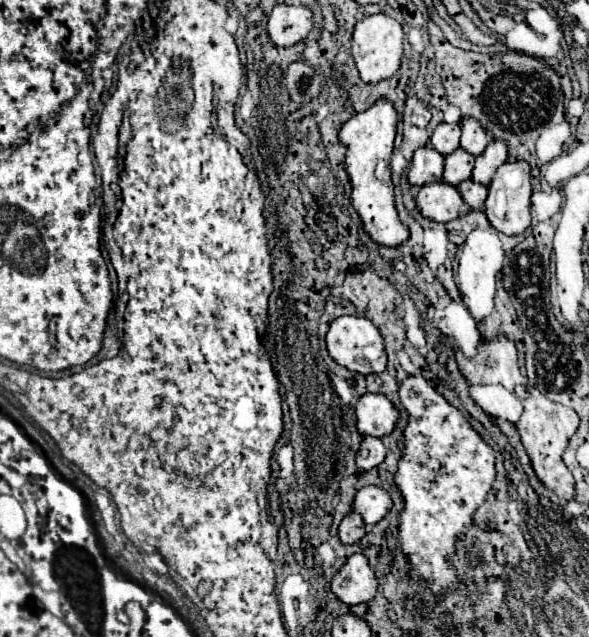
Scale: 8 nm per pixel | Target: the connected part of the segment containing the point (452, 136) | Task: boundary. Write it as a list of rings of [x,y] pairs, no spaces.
[[[440,124],[430,138],[430,144],[442,156],[448,156],[458,148],[460,142],[460,126],[458,124]]]

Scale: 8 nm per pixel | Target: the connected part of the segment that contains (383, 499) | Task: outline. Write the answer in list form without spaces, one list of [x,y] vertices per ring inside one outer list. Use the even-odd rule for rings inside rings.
[[[376,486],[362,488],[354,498],[354,512],[358,512],[364,518],[364,522],[370,526],[380,522],[390,508],[392,508],[392,500],[388,492]]]

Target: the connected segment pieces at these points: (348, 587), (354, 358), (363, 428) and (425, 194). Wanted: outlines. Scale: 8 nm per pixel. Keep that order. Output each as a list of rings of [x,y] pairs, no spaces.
[[[352,554],[346,564],[334,574],[330,584],[334,596],[348,606],[372,600],[378,588],[374,570],[364,554]]]
[[[338,316],[332,320],[330,330],[326,334],[326,346],[330,356],[344,368],[360,374],[376,374],[386,370],[386,350],[378,328],[368,318],[358,316]]]
[[[364,394],[356,402],[356,428],[362,436],[382,438],[396,426],[398,410],[382,394]]]
[[[426,184],[416,194],[416,208],[420,214],[434,222],[450,222],[458,218],[462,208],[462,196],[458,196],[458,188],[450,184]]]

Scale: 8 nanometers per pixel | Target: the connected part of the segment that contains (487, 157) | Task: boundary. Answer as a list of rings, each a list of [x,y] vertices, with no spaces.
[[[490,142],[486,146],[486,150],[476,156],[476,164],[474,164],[474,170],[472,170],[472,180],[476,184],[482,184],[482,186],[488,186],[496,168],[502,166],[508,158],[508,148],[506,148],[506,142]]]

